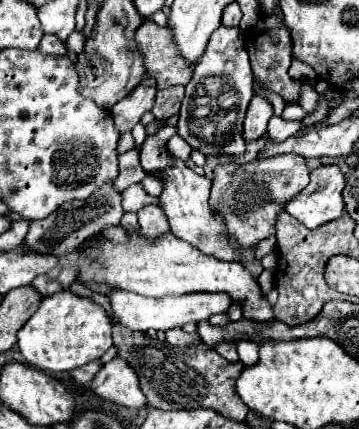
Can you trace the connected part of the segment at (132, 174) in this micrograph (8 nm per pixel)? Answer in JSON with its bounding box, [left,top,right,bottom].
[114,149,146,193]

